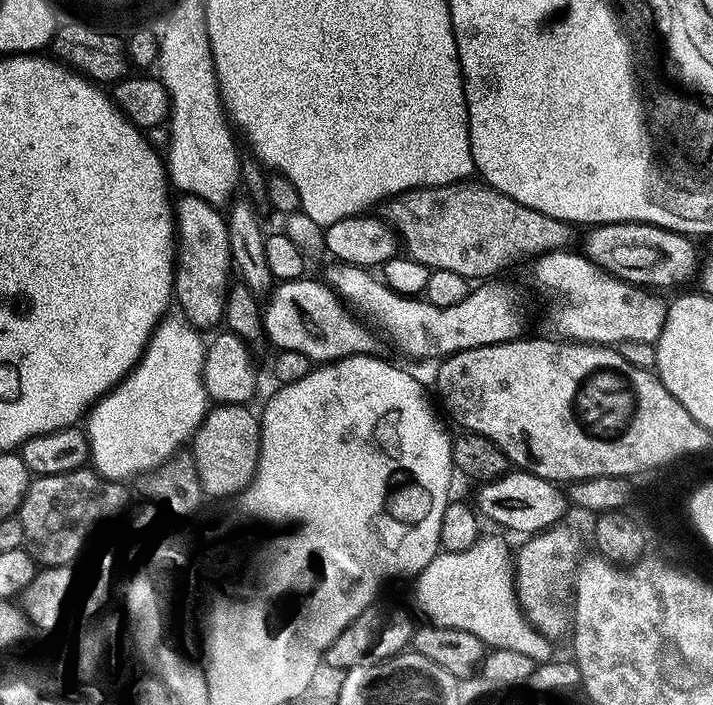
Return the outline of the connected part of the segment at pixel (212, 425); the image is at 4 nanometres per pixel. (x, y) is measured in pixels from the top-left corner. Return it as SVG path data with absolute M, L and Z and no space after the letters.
M216 404L209 407L208 411L204 413L204 420L193 432L190 451L193 456L198 458L200 485L205 497L229 496L229 498L235 498L251 482L260 457L260 421L257 413L255 411L252 413L250 409L251 407L243 404Z

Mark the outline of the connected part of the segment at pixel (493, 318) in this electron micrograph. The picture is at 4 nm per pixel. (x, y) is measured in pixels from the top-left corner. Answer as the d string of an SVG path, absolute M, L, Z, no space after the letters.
M339 262L330 263L328 269L325 270L324 274L322 274L323 279L326 283L337 293L337 295L342 299L344 304L347 305L349 309L353 313L359 314L361 317L366 318L367 323L371 325L373 329L381 337L383 335L386 339L389 340L390 343L394 344L400 351L405 352L408 356L413 356L416 360L432 360L435 361L437 358L443 358L446 356L453 356L455 352L461 352L462 350L470 350L471 348L477 348L478 346L490 346L491 344L501 344L502 342L506 342L507 340L517 339L521 335L520 332L524 328L524 308L520 305L520 292L515 288L512 284L494 284L496 282L484 282L479 286L481 288L473 287L466 298L462 298L462 302L458 302L454 306L442 306L439 308L438 306L434 306L433 304L429 304L427 300L423 298L413 298L410 296L399 296L394 290L390 290L388 285L384 283L383 279L379 275L374 275L369 269L359 268L354 265L344 264Z

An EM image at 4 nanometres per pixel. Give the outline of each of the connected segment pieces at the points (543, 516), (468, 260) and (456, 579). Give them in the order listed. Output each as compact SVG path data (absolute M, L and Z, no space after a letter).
M508 470L503 475L481 483L476 492L474 507L485 521L493 520L512 532L535 534L559 524L565 519L564 511L569 511L570 505L565 493L560 492L551 480L543 480L532 472L523 470Z
M458 180L400 192L380 201L377 217L396 231L412 260L422 262L429 270L453 271L469 280L488 280L526 257L575 245L576 230L569 221L522 206L508 195L474 181Z
M481 535L472 546L461 552L437 552L430 566L420 571L415 577L416 604L424 611L429 625L438 627L457 627L458 630L469 631L483 640L485 645L502 650L518 650L518 654L526 654L528 658L537 662L547 661L553 654L553 641L547 635L539 632L528 619L516 600L514 587L514 560L508 556L508 544L500 536Z

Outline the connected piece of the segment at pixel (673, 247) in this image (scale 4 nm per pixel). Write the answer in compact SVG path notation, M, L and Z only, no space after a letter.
M598 224L587 229L583 255L593 260L597 269L626 280L629 284L647 286L652 290L664 290L674 284L680 284L697 275L696 248L680 230L667 232L663 226L655 224Z

